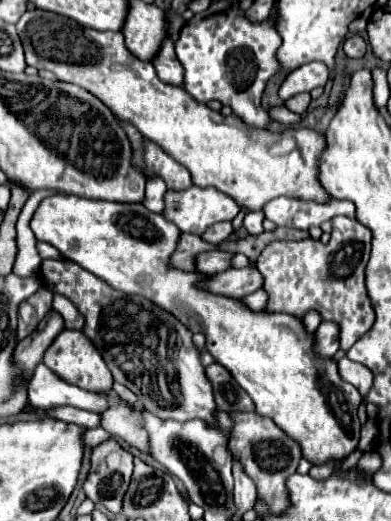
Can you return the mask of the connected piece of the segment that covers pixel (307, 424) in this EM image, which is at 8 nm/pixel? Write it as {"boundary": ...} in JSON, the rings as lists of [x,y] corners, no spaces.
{"boundary":[[[54,194],[40,202],[30,220],[30,228],[38,240],[56,246],[62,256],[80,264],[84,270],[92,272],[108,286],[128,294],[144,296],[162,310],[172,312],[172,316],[176,316],[190,332],[202,332],[206,336],[206,350],[212,354],[212,358],[220,366],[224,366],[232,374],[232,378],[236,378],[236,382],[248,392],[260,416],[272,418],[278,428],[282,428],[290,438],[300,444],[306,460],[310,460],[312,464],[324,464],[330,458],[340,460],[356,450],[360,438],[358,406],[362,402],[362,396],[352,384],[342,380],[336,360],[324,358],[314,352],[316,336],[304,328],[302,320],[296,320],[294,316],[288,316],[284,312],[252,312],[248,306],[244,306],[244,302],[236,298],[206,292],[200,286],[208,280],[206,274],[172,268],[170,256],[178,246],[180,228],[168,222],[162,214],[150,212],[142,204],[118,204],[68,194]]]}

